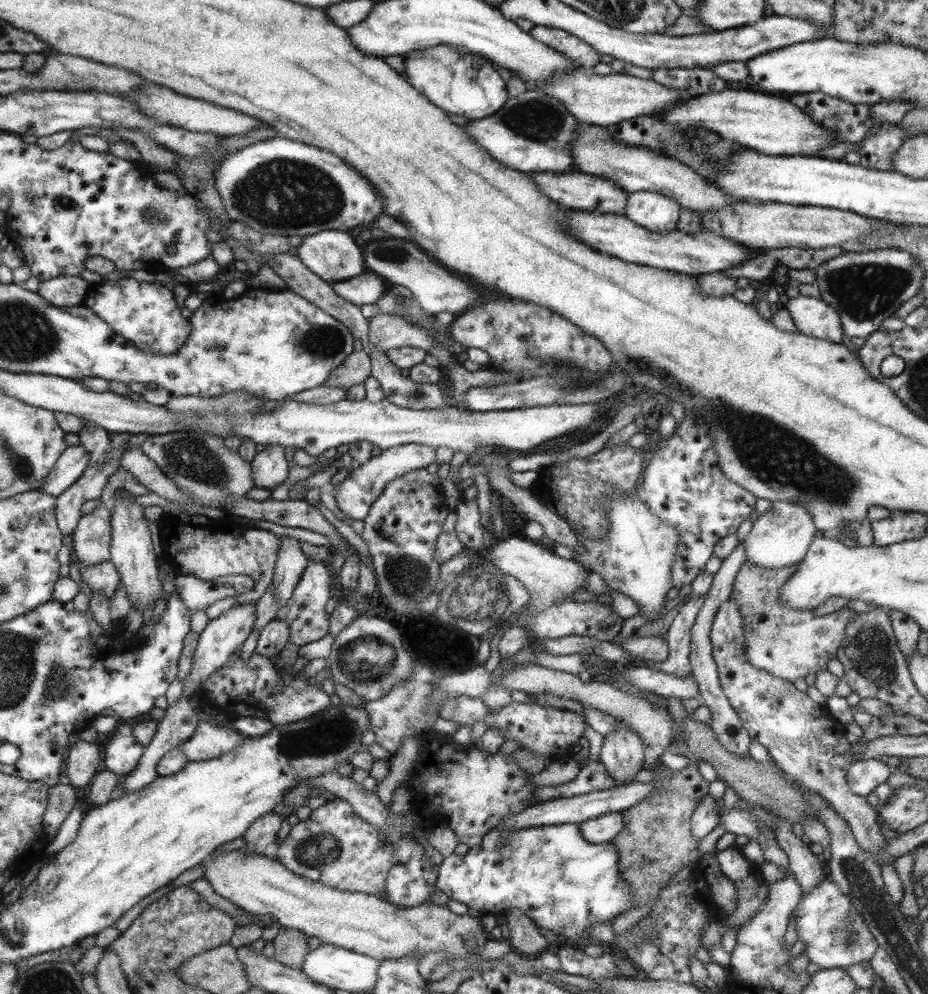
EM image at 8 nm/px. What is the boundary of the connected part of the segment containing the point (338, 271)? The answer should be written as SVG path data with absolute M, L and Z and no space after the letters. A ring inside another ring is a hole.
M319 232L319 234L307 236L297 246L297 258L303 262L307 270L317 274L327 284L351 280L355 276L361 276L367 270L365 256L363 256L363 244L355 238L353 232L347 232L347 234L345 232Z

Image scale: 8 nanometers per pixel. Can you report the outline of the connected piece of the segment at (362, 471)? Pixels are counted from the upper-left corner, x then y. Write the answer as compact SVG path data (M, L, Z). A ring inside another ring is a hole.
M403 444L403 446L397 446L397 448L383 450L379 456L367 460L363 466L355 466L351 472L347 472L345 480L337 484L337 488L333 492L333 498L335 498L335 502L339 506L339 510L347 518L365 520L365 516L369 516L369 510L377 502L377 498L385 492L385 488L393 480L399 480L399 478L409 476L413 472L425 470L433 462L435 462L435 450L419 446L419 444Z

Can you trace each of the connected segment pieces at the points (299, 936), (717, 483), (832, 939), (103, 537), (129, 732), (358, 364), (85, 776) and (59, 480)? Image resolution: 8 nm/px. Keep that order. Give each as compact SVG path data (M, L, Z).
M281 928L279 934L273 938L273 960L289 966L289 968L303 968L303 960L309 952L307 948L307 936L303 936L303 932L299 930L287 930Z
M685 414L667 440L657 440L657 450L641 474L641 486L635 496L679 532L681 546L675 548L677 556L671 568L673 588L691 584L705 570L705 562L711 558L715 544L735 534L739 524L749 520L751 510L755 510L757 496L727 480L717 468L717 452L711 448L707 432L707 428L695 422L695 416Z
M825 878L825 882L821 882L809 894L801 894L801 900L793 912L795 914L791 914L791 918L795 918L797 938L805 946L801 956L807 956L807 960L811 964L817 964L819 970L845 970L853 964L869 962L879 948L871 932L867 930L863 918L847 902L847 896L839 894L837 886L829 878Z
M99 504L87 516L81 516L77 522L77 530L71 534L71 558L77 566L93 566L99 562L111 560L111 542L113 542L113 528L111 528L111 512Z
M121 722L113 734L103 738L105 768L117 776L127 776L141 760L143 746L133 736L133 724Z
M365 350L351 352L341 366L337 366L335 370L331 370L331 374L323 382L323 386L329 386L329 388L343 386L343 388L349 390L351 386L363 384L369 376L371 376L369 354Z
M75 742L71 746L71 752L67 754L67 772L65 776L69 778L69 786L73 786L75 790L81 790L81 786L87 786L87 782L91 778L95 778L93 774L97 772L97 764L101 762L99 758L99 750L95 746L95 742Z
M81 446L65 448L65 452L61 454L61 460L57 460L53 470L45 478L43 488L39 488L37 492L47 492L51 496L63 494L89 468L87 464L89 464L87 448L81 448Z

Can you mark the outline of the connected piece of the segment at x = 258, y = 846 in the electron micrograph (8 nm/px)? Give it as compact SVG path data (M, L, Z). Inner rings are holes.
M275 812L265 814L259 820L255 820L249 826L249 830L241 836L247 842L247 846L243 850L247 854L261 854L263 848L273 842L273 838L275 838L275 834L279 830L279 824L281 824L281 818Z

